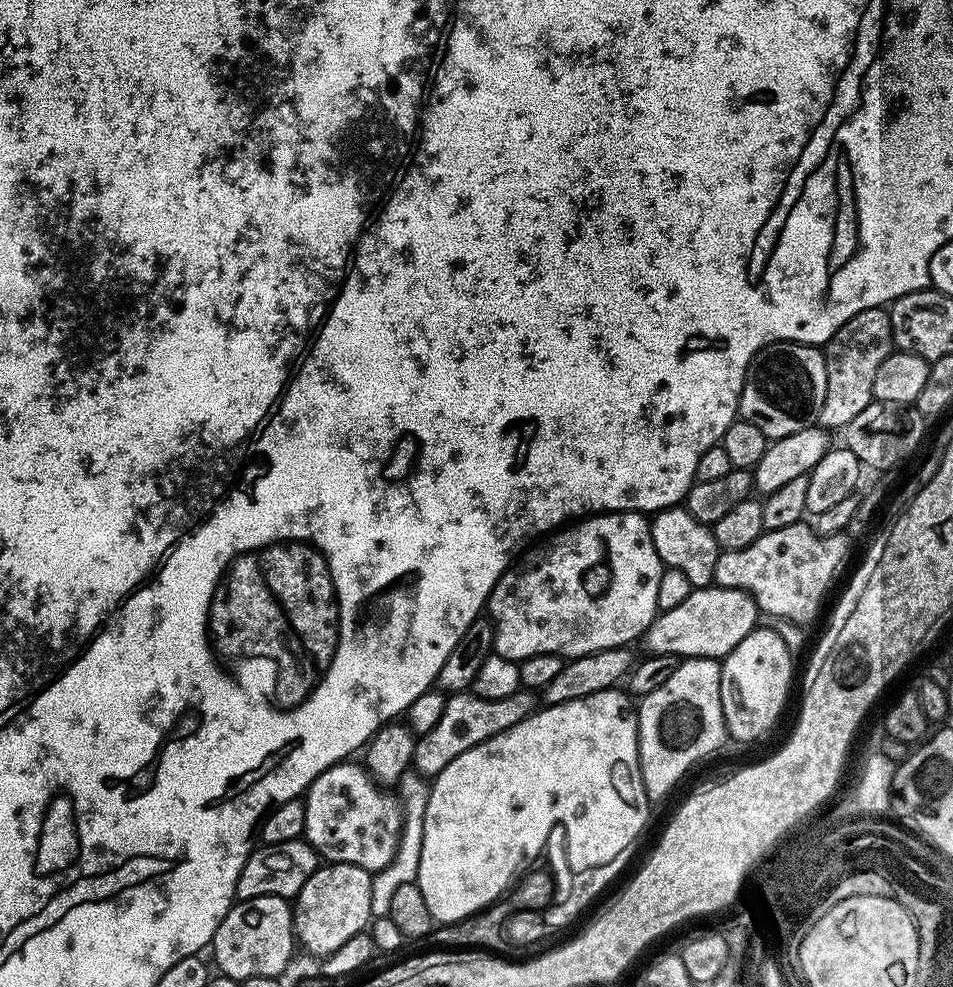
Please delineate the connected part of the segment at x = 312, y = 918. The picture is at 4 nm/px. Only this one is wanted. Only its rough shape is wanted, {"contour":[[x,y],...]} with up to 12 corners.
{"contour":[[325,863],[294,898],[294,934],[333,956],[373,919],[373,873]]}

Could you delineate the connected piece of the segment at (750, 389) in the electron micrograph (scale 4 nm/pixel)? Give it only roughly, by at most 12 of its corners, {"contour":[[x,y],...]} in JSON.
{"contour":[[777,342],[748,364],[738,416],[769,441],[813,427],[823,351]]}

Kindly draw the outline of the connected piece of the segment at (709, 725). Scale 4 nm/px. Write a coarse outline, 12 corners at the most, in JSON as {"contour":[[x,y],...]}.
{"contour":[[688,658],[638,704],[660,800],[726,740],[720,664]]}

